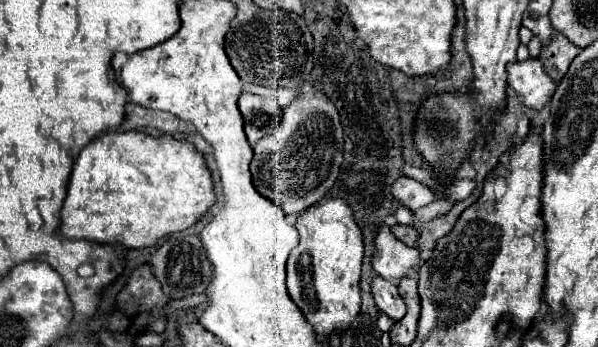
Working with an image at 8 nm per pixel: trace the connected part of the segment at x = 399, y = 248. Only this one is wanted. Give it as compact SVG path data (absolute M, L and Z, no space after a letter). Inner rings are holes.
M383 226L375 238L375 254L373 254L373 270L391 280L399 282L421 268L421 256L417 248L411 248L397 240L389 226Z

